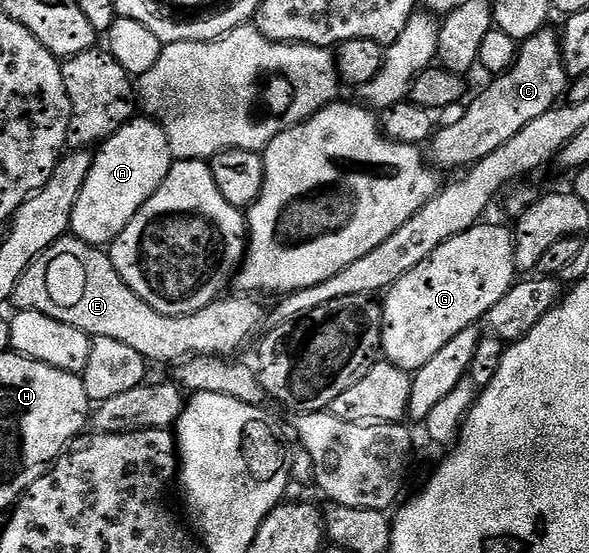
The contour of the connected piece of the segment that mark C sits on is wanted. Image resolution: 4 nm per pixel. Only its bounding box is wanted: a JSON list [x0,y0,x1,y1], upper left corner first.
[431,30,567,170]

